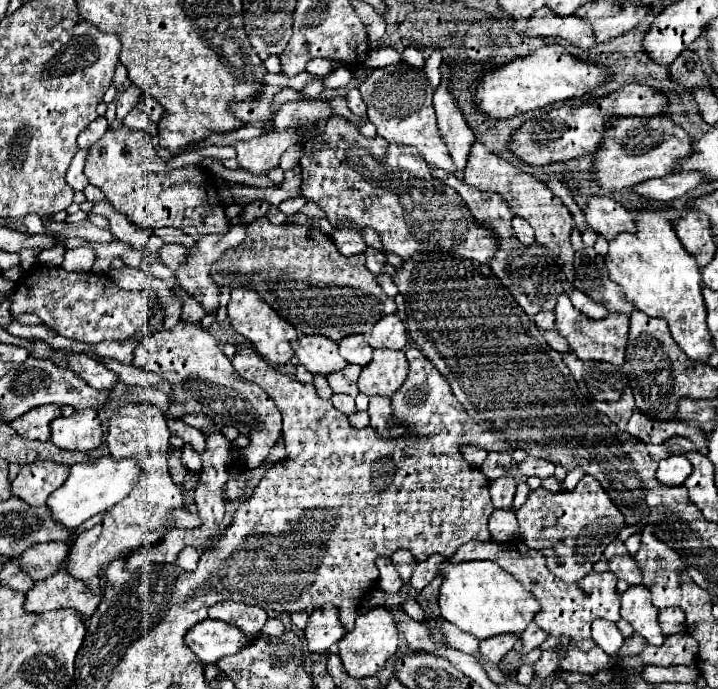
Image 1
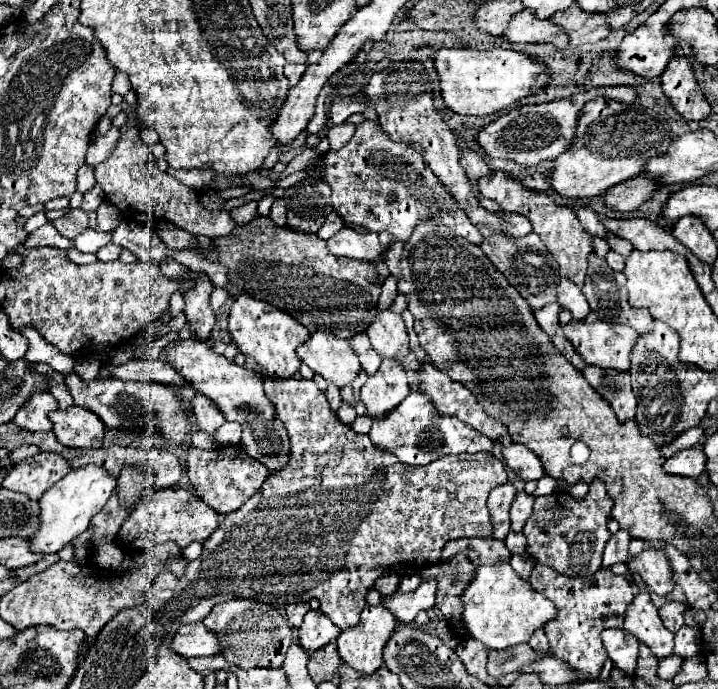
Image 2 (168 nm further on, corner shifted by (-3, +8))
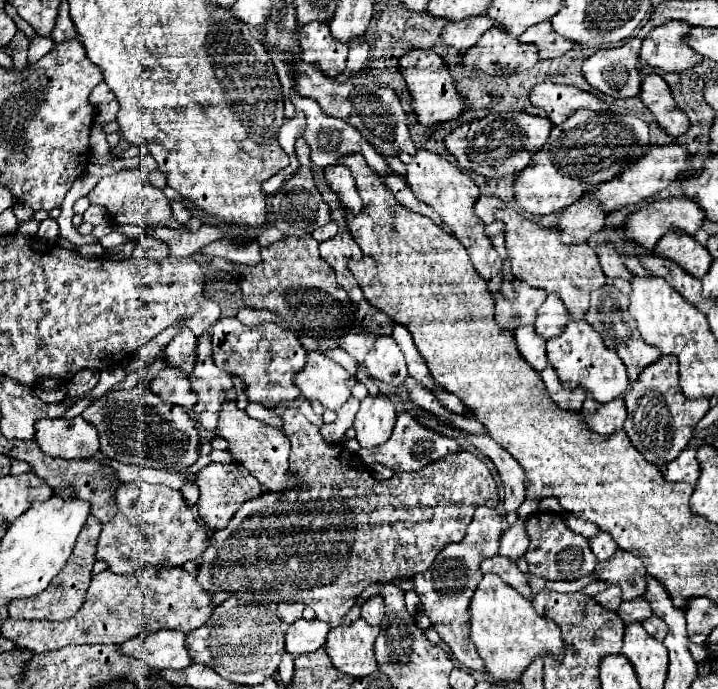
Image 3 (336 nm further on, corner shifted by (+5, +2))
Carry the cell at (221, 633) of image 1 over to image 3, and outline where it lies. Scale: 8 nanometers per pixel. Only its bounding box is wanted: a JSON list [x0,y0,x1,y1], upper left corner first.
[120,631,192,669]

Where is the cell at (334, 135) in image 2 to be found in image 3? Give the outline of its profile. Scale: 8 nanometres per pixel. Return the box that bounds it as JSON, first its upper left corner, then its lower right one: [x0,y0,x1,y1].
[290,91,368,169]

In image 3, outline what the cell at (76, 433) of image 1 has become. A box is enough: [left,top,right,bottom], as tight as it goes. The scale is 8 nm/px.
[34,415,98,459]

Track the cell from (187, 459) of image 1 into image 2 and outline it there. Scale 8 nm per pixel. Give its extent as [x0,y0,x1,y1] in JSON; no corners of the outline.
[186,445,268,515]

